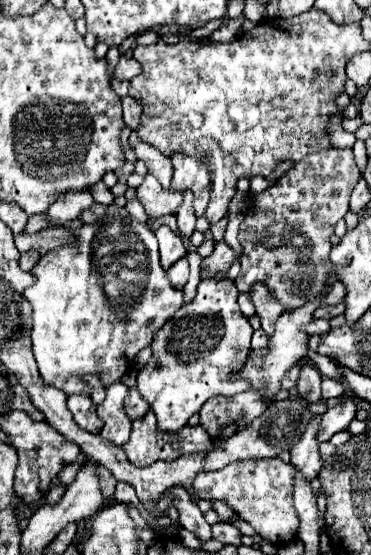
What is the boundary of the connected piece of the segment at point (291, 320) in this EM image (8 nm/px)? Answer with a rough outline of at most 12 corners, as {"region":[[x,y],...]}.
{"region":[[326,296],[282,314],[270,354],[250,358],[240,376],[264,402],[308,352],[302,330]]}

